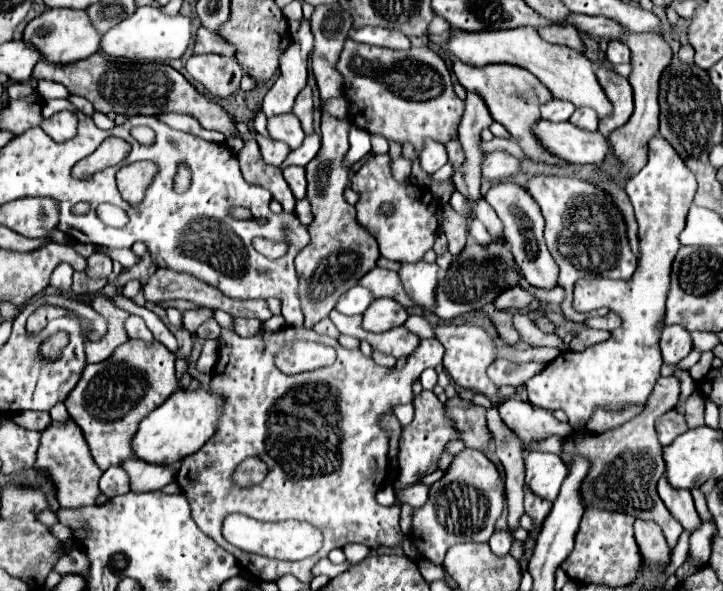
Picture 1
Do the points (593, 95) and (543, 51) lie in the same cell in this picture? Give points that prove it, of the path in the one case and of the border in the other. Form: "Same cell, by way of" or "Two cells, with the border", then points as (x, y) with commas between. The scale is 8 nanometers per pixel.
Same cell, by way of (566, 74)

